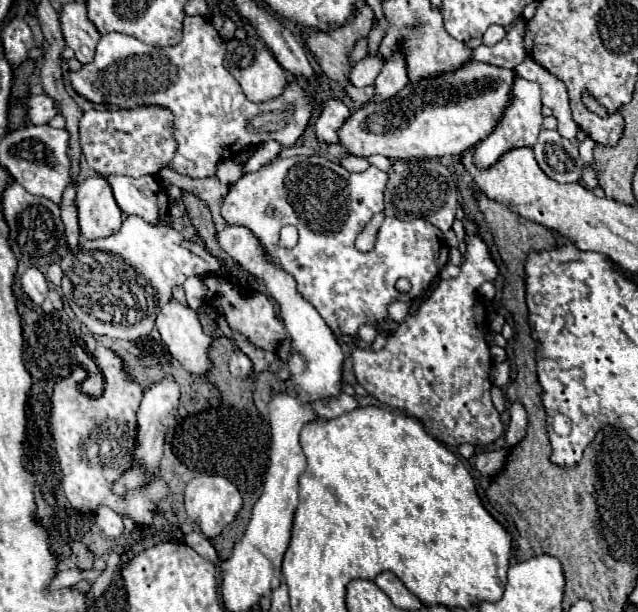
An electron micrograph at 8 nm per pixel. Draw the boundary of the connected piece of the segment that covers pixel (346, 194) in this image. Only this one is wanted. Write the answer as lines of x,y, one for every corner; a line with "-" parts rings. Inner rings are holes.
324,156
276,158
272,164
262,166
258,172
244,174
236,184
230,186
230,192
222,204
222,216
228,224
244,226
252,232
252,236
258,240
260,248
264,250
266,258
296,280
298,292
318,310
318,314
324,318
324,322
332,328
334,334
354,336
358,326
376,324
378,320
384,320
388,316
386,308
390,302
416,300
422,294
426,294
434,276
448,262
448,250
442,232
434,224
422,218
410,222
392,216
384,218
374,250
358,252
354,248
354,240
360,234
360,230
370,222
370,218
376,212
384,210
386,182
388,174
374,166
370,166
362,174
352,174
346,168
342,168
338,162
328,160
-
286,224
298,228
300,238
294,248
282,248
278,244
280,230
-
400,278
406,278
412,284
410,292
400,292
396,288
396,282

